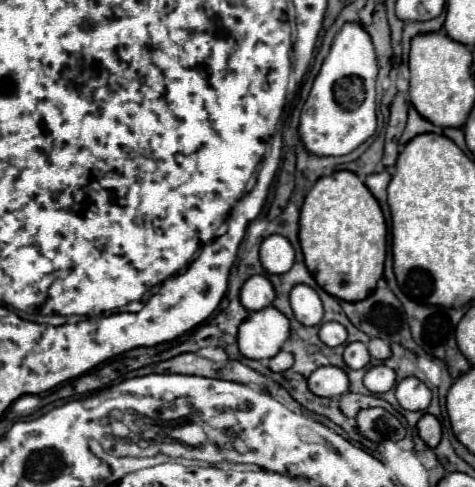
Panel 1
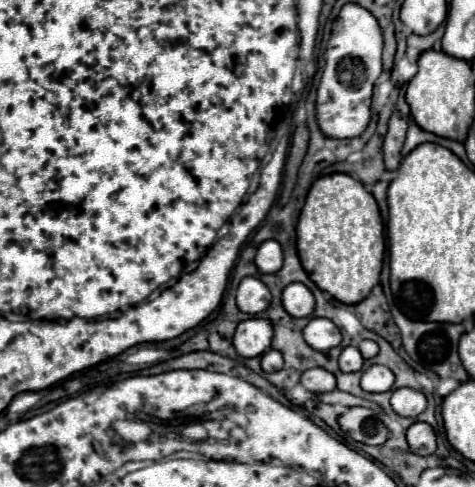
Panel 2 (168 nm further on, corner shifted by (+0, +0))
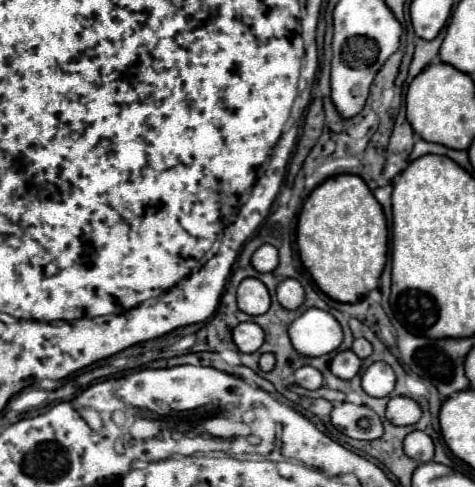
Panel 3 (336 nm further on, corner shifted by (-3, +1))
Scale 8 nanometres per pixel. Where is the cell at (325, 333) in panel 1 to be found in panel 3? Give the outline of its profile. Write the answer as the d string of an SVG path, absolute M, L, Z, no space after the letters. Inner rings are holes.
M321 308L305 310L289 326L289 338L293 348L309 358L317 358L335 352L343 340L339 322Z

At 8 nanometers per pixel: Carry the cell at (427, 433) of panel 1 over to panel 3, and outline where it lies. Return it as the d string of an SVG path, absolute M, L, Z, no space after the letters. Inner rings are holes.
M411 432L403 442L405 454L415 462L431 462L433 460L433 442L425 432Z

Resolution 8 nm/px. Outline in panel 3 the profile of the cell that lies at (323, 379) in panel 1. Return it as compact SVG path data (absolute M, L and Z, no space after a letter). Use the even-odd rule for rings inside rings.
M305 366L305 368L297 368L295 376L295 384L307 390L317 390L323 386L323 376L321 372L317 372L317 368L313 366Z

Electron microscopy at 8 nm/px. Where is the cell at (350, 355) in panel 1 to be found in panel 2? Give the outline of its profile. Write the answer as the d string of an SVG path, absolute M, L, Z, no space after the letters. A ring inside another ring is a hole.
M344 347L338 363L340 363L340 369L342 369L344 373L360 371L360 369L364 367L364 357L362 357L362 353L360 353L356 347Z

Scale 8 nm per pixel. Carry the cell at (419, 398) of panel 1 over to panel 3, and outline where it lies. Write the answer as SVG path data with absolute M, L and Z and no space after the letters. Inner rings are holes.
M397 396L391 398L387 404L387 412L385 412L387 420L395 426L409 426L409 424L417 424L421 418L421 408L417 402L413 402L411 398L405 396Z

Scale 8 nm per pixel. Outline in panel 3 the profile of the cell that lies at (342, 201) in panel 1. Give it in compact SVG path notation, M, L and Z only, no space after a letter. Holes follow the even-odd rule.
M339 174L319 184L303 204L297 224L297 248L303 266L313 276L315 284L337 302L359 302L367 292L375 290L387 260L387 222L383 210L367 184L355 174Z

